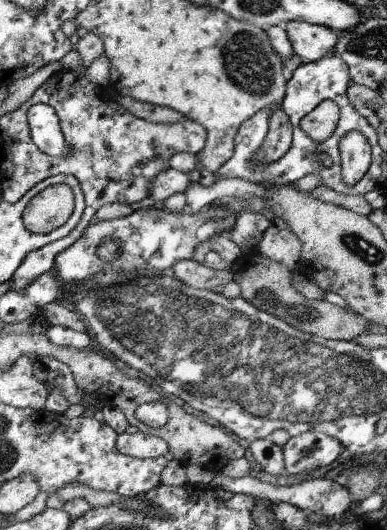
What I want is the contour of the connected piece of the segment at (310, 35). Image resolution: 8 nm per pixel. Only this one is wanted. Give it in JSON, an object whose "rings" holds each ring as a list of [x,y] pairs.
{"rings":[[[290,21],[283,25],[289,41],[291,42],[293,51],[305,61],[316,62],[327,56],[329,51],[334,51],[337,41],[339,41],[339,33],[334,29],[329,29],[319,24],[312,24],[309,22]]]}

